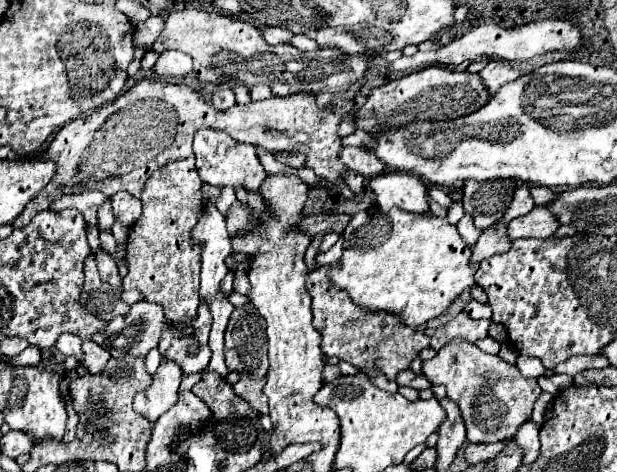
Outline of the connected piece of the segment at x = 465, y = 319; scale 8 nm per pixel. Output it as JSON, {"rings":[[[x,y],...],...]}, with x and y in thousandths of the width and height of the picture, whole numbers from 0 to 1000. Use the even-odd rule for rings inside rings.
{"rings":[[[744,661],[734,678],[728,678],[721,691],[712,691],[705,708],[699,712],[699,737],[708,746],[721,729],[728,729],[737,716],[750,716],[757,725],[773,725],[789,712],[796,678],[767,678],[760,665]]]}

